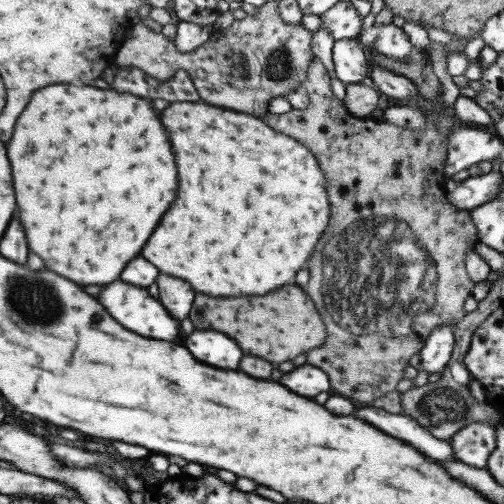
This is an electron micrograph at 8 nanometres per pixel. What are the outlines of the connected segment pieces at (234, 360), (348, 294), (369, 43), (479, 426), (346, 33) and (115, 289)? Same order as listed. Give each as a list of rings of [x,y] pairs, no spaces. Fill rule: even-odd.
[[[212,330],[192,332],[192,336],[186,338],[184,346],[194,354],[196,360],[224,370],[238,370],[238,364],[244,356],[232,338]]]
[[[316,57],[309,64],[302,87],[309,98],[309,105],[303,109],[293,108],[281,115],[272,114],[268,126],[310,149],[321,166],[331,204],[325,231],[334,236],[324,248],[316,246],[308,260],[310,282],[306,286],[308,296],[312,296],[326,324],[328,338],[322,348],[310,350],[306,358],[308,364],[324,370],[331,387],[338,394],[371,404],[396,389],[403,380],[409,360],[424,346],[426,337],[436,327],[452,325],[455,328],[466,316],[464,302],[472,295],[475,283],[469,278],[465,260],[478,242],[477,228],[469,214],[460,215],[460,210],[445,197],[447,138],[453,130],[465,124],[450,112],[445,115],[439,103],[435,103],[434,109],[423,111],[427,125],[419,134],[384,120],[354,116],[342,101],[338,102],[327,68]],[[440,114],[451,117],[459,126],[452,125],[446,131],[438,131],[434,117]],[[430,220],[440,228],[432,228],[430,232]],[[442,228],[448,232],[444,240],[436,236]]]
[[[393,23],[365,28],[361,32],[360,41],[363,47],[376,49],[376,53],[384,59],[403,61],[410,58],[414,50],[409,36]]]
[[[474,422],[461,428],[450,438],[456,460],[484,468],[488,454],[496,448],[494,434],[495,429],[485,422]]]
[[[340,1],[324,13],[322,22],[335,40],[351,39],[361,32],[363,17],[350,1]]]
[[[112,282],[100,292],[98,300],[110,312],[112,318],[116,318],[124,328],[128,328],[140,336],[154,338],[154,340],[174,340],[180,334],[180,322],[176,318],[172,318],[168,314],[168,310],[146,292],[146,288],[136,288],[136,286],[124,284],[124,282]]]

